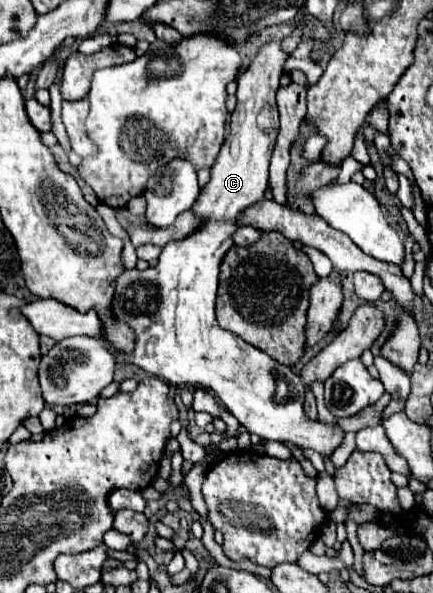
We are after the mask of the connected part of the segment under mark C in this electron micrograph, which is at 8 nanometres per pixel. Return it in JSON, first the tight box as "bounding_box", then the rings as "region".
{"bounding_box":[113,40,345,456],"region":[[[281,40],[267,42],[261,46],[261,50],[257,52],[249,68],[239,76],[237,106],[231,114],[231,132],[227,140],[223,142],[221,152],[211,168],[211,180],[201,188],[201,194],[191,208],[191,212],[195,214],[201,226],[197,226],[197,230],[191,232],[187,238],[169,242],[167,246],[163,246],[155,268],[147,268],[145,272],[139,272],[137,268],[125,270],[117,278],[113,312],[119,320],[127,322],[135,330],[135,352],[133,356],[129,356],[129,362],[165,380],[170,386],[171,400],[174,400],[179,384],[209,388],[225,404],[225,408],[239,420],[239,424],[247,428],[249,434],[257,434],[261,440],[279,440],[279,442],[297,444],[299,448],[313,448],[319,454],[329,456],[341,444],[345,434],[337,424],[331,428],[319,420],[309,420],[305,416],[303,412],[305,388],[299,376],[289,366],[277,362],[263,350],[257,350],[255,346],[247,344],[239,336],[223,330],[215,318],[219,264],[223,262],[223,256],[227,254],[227,250],[235,246],[233,234],[235,230],[241,228],[239,216],[249,206],[265,198],[265,190],[269,184],[269,158],[279,134],[279,114],[275,104],[275,92],[279,88],[279,80],[281,80],[287,58],[289,54],[281,48]]]}

